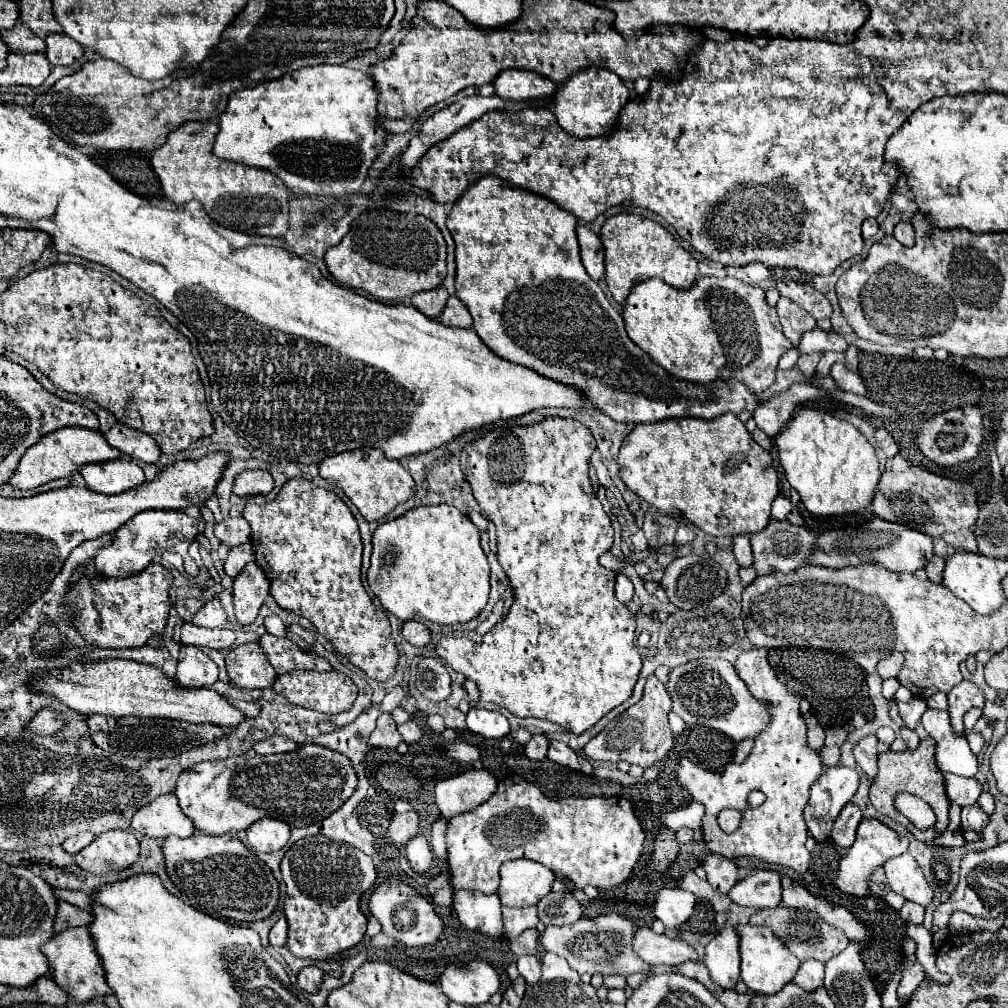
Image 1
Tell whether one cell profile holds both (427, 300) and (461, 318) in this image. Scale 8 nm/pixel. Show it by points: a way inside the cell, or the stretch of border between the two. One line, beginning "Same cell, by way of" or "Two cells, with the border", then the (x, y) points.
Two cells, with the border (438, 320), (438, 316), (441, 314), (441, 311), (443, 311), (443, 307), (445, 307), (447, 299), (449, 299), (450, 296)

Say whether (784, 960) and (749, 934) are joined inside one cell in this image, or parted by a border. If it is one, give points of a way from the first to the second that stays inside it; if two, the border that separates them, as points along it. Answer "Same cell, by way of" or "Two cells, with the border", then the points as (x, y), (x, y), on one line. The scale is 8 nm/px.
Same cell, by way of (770, 960)

